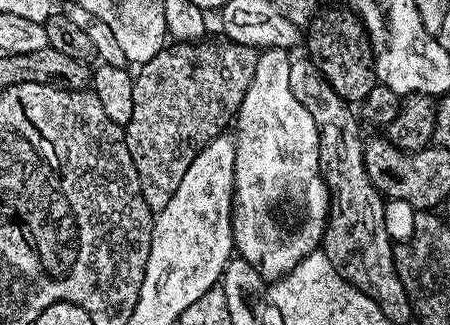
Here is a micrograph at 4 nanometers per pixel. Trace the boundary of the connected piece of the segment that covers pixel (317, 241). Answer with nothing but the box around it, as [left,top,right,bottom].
[232,48,330,283]

